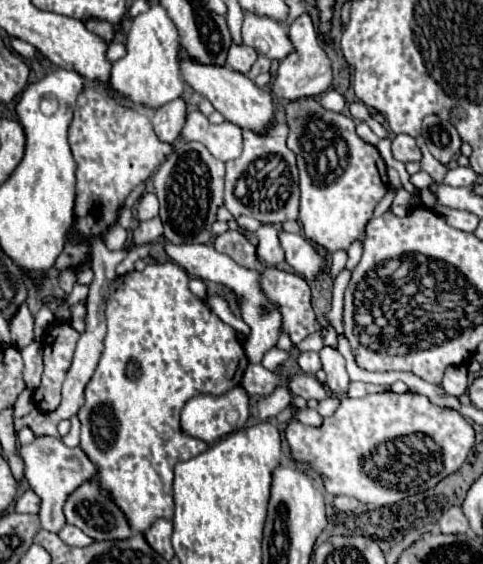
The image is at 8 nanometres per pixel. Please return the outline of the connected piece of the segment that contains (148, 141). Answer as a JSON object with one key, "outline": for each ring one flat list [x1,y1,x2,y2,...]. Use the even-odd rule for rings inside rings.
{"outline":[[86,87,78,99,72,123,68,127,68,141,70,141,70,149,72,149,72,155,74,155,74,161,78,167,76,169,76,179,78,179,78,183,76,183,76,223,68,231,68,241,66,241,64,253,58,257,58,261,54,265,56,269,76,267,76,265,88,261,92,239,102,235,110,225,116,223,118,211,120,211,120,205,124,203,124,199,134,191,134,187,144,183,154,173,154,169,172,153,172,147,174,147,172,143,164,143,156,137,152,123,150,123,148,115,144,115,144,111,128,107,128,105,120,105,110,95,104,95,102,91,94,91,92,87],[72,231,78,231,84,237,84,241,74,243,70,239]]}

